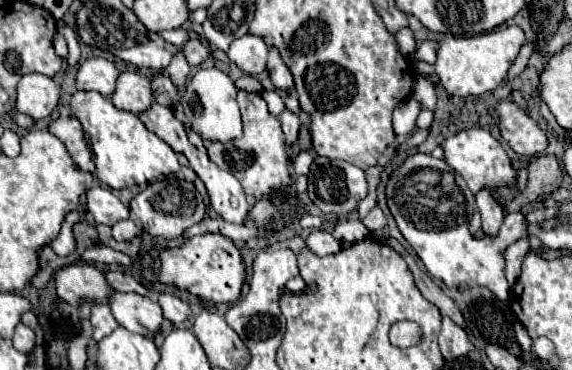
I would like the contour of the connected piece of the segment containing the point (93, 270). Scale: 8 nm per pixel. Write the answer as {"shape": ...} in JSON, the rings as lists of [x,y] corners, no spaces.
{"shape":[[[70,264],[54,274],[58,298],[70,306],[78,306],[82,300],[92,298],[94,302],[106,302],[112,294],[104,274],[92,264]]]}

